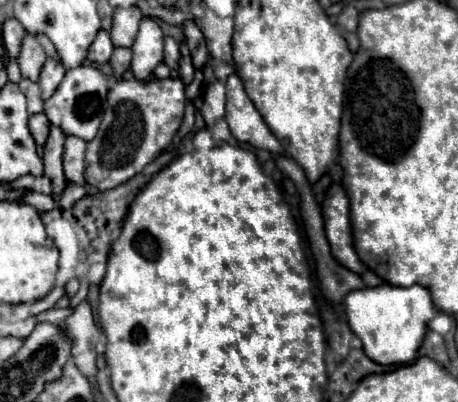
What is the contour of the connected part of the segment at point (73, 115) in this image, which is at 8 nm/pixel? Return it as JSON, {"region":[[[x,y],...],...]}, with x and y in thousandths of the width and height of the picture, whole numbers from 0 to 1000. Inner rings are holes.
{"region":[[[210,164],[157,169],[144,179],[118,239],[96,254],[96,284],[105,289],[109,308],[131,313],[140,333],[170,338],[179,348],[201,348],[218,313],[218,279],[231,234],[236,234],[236,194]]]}

